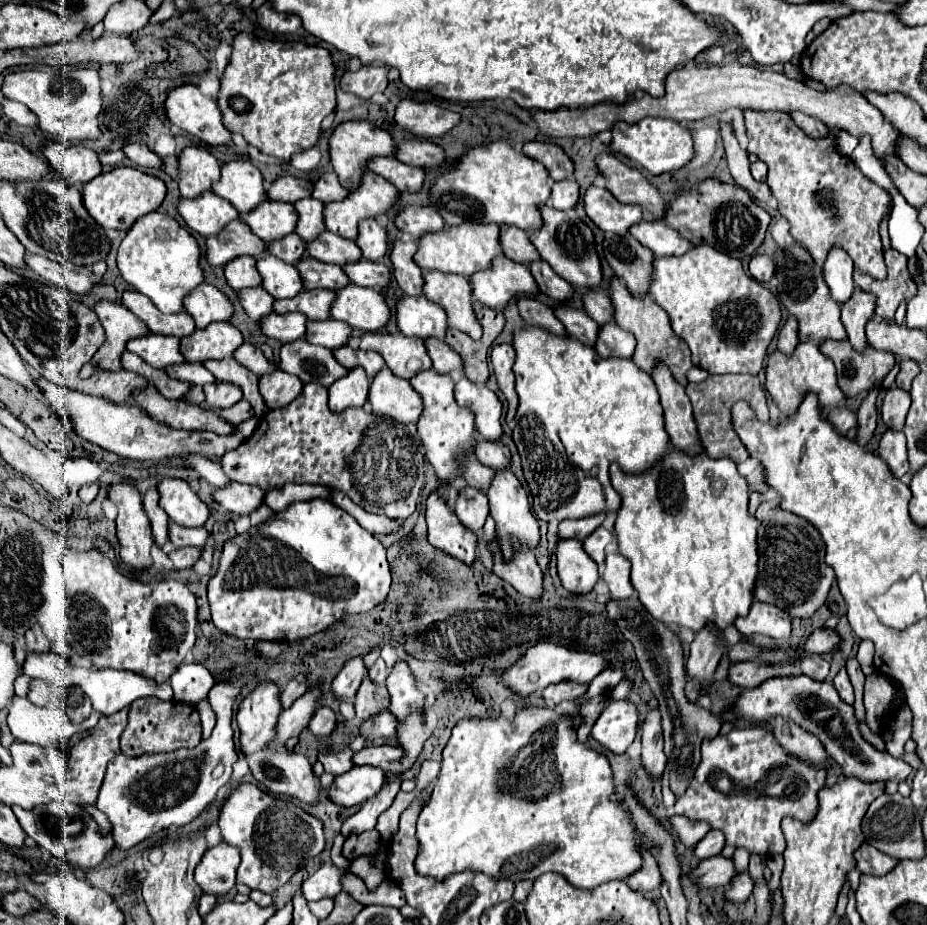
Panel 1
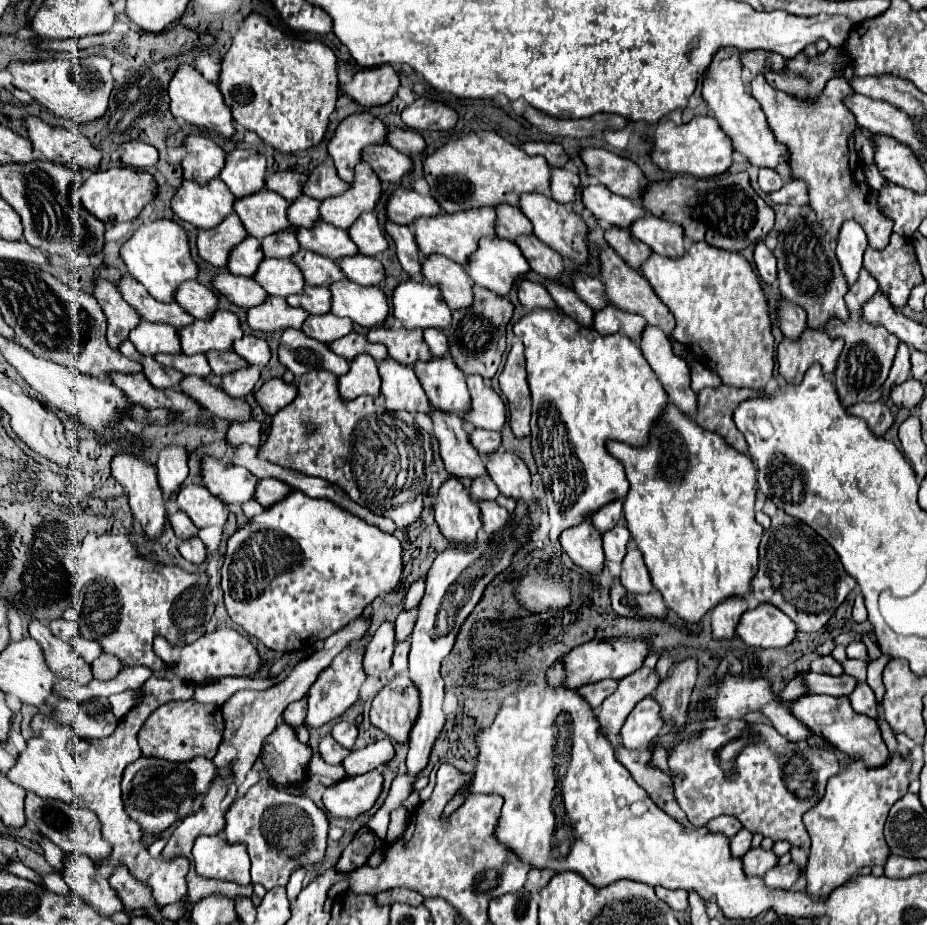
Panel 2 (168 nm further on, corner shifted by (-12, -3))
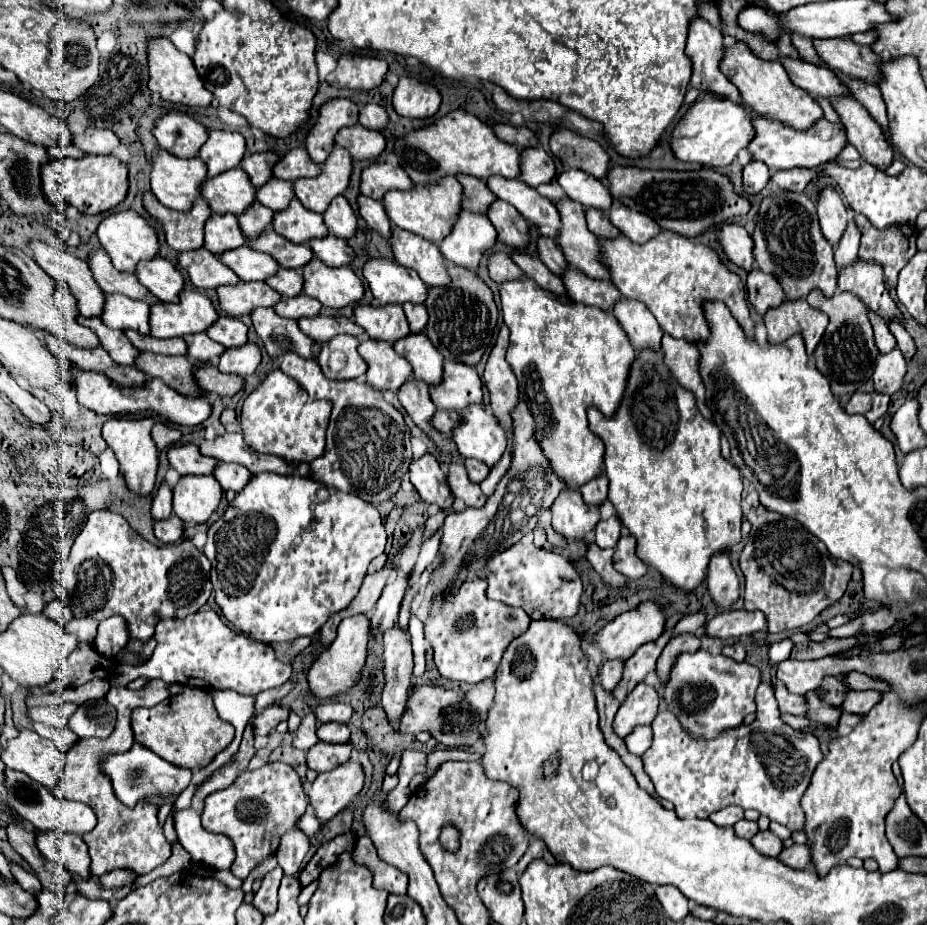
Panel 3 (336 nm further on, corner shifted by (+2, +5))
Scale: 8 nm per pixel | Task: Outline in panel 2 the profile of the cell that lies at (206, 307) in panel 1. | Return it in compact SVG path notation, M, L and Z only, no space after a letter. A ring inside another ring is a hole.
M197 280L181 282L175 290L175 302L193 318L205 320L217 310L217 296L213 290L205 288Z

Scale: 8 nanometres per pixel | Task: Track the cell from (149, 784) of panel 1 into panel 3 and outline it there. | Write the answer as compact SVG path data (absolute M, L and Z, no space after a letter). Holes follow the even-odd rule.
M133 744L131 750L109 756L109 760L105 760L103 764L103 770L111 778L115 796L127 808L133 808L139 800L151 796L179 796L189 786L189 778L191 778L191 772L187 768L177 768L167 760L161 760L157 754L149 752L149 748L141 744Z

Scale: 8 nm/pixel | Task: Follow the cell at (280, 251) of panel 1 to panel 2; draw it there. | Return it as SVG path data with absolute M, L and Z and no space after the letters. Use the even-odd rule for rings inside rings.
M287 228L283 232L265 236L261 244L263 244L263 254L267 258L289 258L299 250L295 228Z

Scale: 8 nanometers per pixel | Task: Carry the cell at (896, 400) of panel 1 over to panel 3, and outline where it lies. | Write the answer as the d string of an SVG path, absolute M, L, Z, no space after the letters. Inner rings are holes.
M897 348L889 354L879 354L875 372L873 372L875 390L881 394L887 394L887 396L895 394L903 386L905 372L907 372L907 362Z

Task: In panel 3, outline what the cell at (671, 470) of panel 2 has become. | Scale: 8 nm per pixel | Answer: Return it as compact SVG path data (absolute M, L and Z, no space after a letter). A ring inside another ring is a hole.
M651 350L637 354L619 410L613 418L605 418L599 410L589 408L589 430L605 444L609 500L623 526L637 538L637 556L647 566L653 566L671 586L693 592L705 580L711 556L729 552L741 540L741 474L733 462L721 456L719 428L701 416L693 392L681 388L671 376L663 354Z

